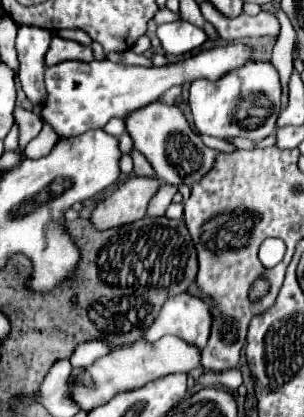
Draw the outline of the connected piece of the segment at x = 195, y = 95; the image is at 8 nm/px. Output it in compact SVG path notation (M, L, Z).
M247 62L231 74L223 74L219 82L195 80L191 82L189 106L193 112L193 126L199 134L217 136L217 138L235 138L243 136L249 140L263 140L275 130L275 122L281 110L281 86L277 70L271 62Z

